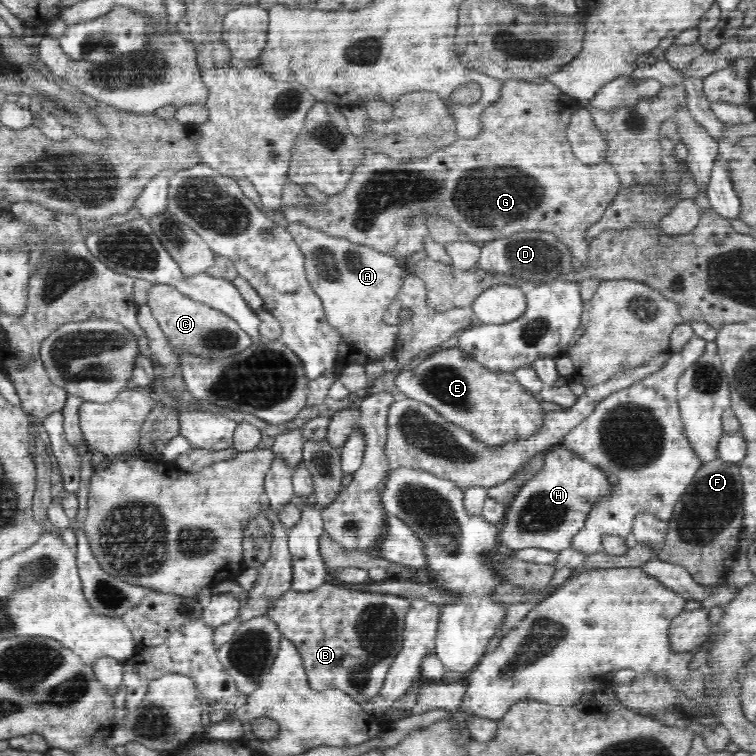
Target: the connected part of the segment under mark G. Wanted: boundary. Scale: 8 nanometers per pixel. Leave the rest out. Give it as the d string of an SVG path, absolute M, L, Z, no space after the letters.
M507 79L501 98L482 112L482 132L478 136L459 138L427 158L409 162L395 162L381 152L366 151L363 162L352 172L350 180L338 194L327 195L325 203L312 199L310 206L283 206L283 220L288 224L305 224L310 229L346 238L354 244L369 246L387 256L405 260L409 254L424 252L422 238L429 234L424 218L427 214L436 213L450 219L460 232L472 234L475 224L476 243L480 245L526 231L553 234L570 249L579 264L586 264L589 251L586 231L602 218L621 186L610 163L604 161L588 166L572 154L566 130L574 112L584 107L584 102L562 93L549 81L538 85Z

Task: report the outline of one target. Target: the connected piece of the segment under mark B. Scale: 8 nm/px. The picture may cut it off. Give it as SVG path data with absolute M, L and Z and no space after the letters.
M341 585L340 606L336 608L336 616L330 616L330 632L292 632L292 645L301 654L309 686L317 691L336 687L362 706L374 698L383 685L390 662L402 651L405 616L410 604L411 600L404 596L348 590Z

